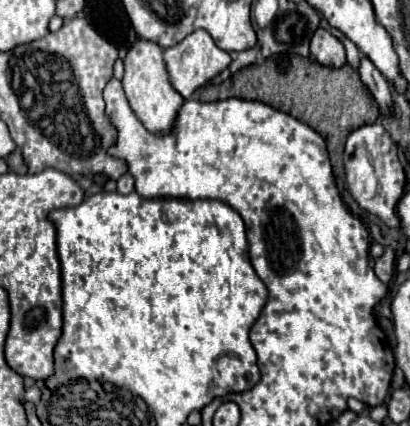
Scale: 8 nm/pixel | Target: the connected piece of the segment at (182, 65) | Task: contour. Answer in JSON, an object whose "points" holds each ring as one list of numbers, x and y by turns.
{"points":[[202,29,194,31,192,35,186,35,178,45,164,51,164,63,170,73,170,83,184,99,188,99,198,87,202,87,206,81,224,71,230,65,230,61,232,61,230,55,220,47,216,47,212,37]]}

